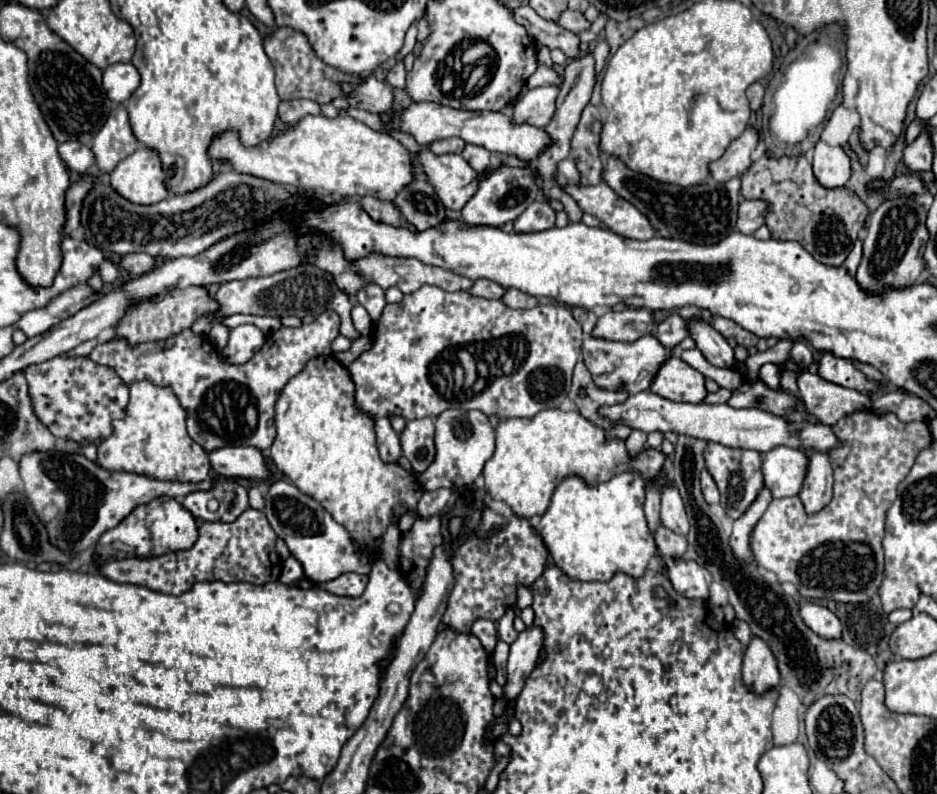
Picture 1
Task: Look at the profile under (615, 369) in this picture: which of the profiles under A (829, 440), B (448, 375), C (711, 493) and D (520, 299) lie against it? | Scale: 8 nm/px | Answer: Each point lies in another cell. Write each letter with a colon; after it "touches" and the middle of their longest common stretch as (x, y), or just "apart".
A: touches (639, 391)
B: touches (581, 347)
C: apart
D: apart

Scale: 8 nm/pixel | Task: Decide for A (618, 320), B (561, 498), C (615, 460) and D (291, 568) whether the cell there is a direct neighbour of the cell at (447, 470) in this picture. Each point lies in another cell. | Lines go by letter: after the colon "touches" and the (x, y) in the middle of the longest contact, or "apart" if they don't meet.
A: apart
B: apart
C: touches (493, 451)
D: apart

